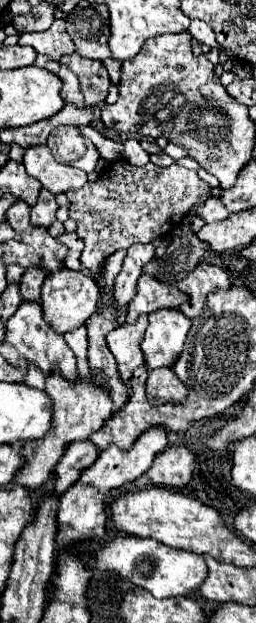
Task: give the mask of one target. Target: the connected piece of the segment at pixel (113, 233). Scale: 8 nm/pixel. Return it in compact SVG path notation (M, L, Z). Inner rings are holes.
M125 161L113 163L95 183L85 183L79 191L67 191L67 199L71 201L69 215L75 219L77 235L85 243L81 263L91 275L99 275L105 257L133 243L151 243L155 237L165 237L181 225L181 219L193 205L207 199L207 193L209 185L197 177L197 171L177 163L171 167L153 163L133 167Z

